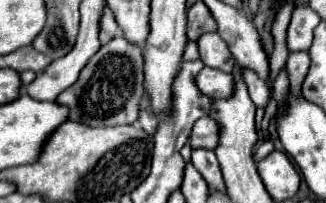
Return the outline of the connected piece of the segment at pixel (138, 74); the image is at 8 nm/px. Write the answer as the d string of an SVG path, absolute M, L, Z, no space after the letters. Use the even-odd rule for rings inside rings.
M114 37L108 45L102 45L98 53L86 63L78 81L68 87L56 99L58 105L70 109L68 121L76 121L88 127L114 127L132 125L138 119L138 103L144 95L144 57L140 47L130 45L124 37Z

